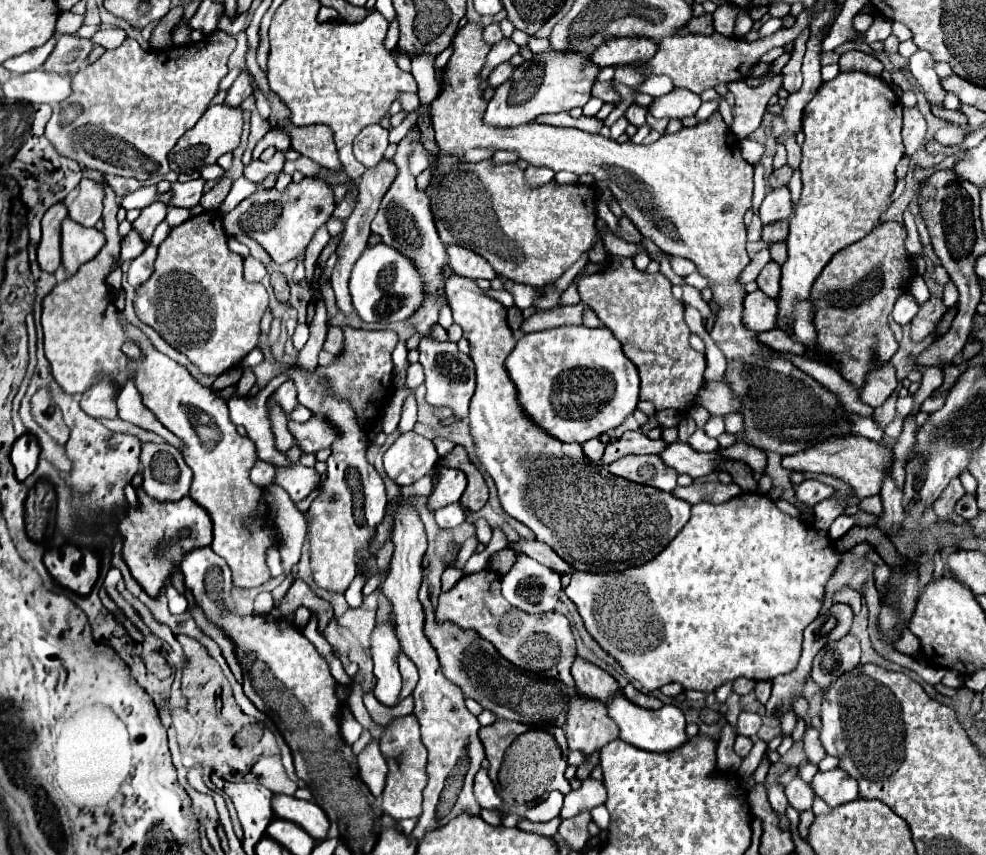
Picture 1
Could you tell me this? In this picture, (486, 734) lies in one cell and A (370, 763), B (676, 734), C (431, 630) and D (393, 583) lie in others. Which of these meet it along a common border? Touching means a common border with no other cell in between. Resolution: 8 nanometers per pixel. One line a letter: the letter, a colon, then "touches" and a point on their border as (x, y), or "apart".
A: apart
B: apart
C: touches (505, 719)
D: touches (481, 742)

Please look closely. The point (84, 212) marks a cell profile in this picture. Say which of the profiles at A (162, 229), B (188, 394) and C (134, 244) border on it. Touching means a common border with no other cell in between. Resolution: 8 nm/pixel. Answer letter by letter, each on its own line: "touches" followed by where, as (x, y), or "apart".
A: apart
B: touches (103, 208)
C: apart

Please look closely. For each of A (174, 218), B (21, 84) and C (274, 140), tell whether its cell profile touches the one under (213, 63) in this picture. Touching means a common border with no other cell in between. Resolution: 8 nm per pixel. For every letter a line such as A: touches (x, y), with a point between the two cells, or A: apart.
A: apart
B: touches (69, 95)
C: apart

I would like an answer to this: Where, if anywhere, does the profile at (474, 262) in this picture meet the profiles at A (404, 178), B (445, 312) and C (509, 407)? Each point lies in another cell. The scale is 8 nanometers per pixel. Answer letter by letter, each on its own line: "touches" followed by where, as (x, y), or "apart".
A: touches (446, 253)
B: apart
C: touches (464, 276)

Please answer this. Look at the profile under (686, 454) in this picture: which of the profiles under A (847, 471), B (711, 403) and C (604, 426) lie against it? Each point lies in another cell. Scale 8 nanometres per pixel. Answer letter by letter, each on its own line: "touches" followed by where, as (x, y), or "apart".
A: apart
B: apart
C: apart

